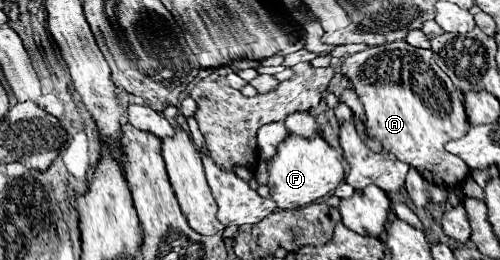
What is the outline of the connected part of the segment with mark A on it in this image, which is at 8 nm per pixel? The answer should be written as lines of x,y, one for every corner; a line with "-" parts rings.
396,40
382,46
372,46
358,54
348,56
342,66
342,72
354,84
354,90
364,106
368,136
380,140
386,152
392,152
400,162
406,162
412,168
416,168
430,184
454,188
456,184
466,180
470,170
468,164
460,160
458,156
444,150
444,144
448,140
462,138
466,130
470,128
466,112
464,112
464,94
452,84
452,80
434,62
432,50
412,48
406,40

